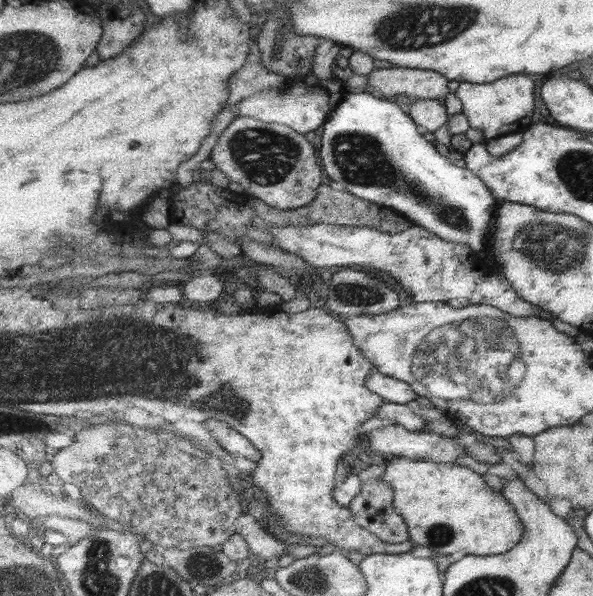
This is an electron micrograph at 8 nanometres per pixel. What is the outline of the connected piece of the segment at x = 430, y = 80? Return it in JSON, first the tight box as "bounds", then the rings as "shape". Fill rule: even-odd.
{"bounds":[368,65,451,100],"shape":[[[389,65],[385,68],[377,68],[369,75],[368,91],[381,91],[383,97],[393,100],[397,95],[407,95],[410,99],[444,99],[451,89],[449,89],[449,81],[442,73],[425,69],[411,69]]]}

